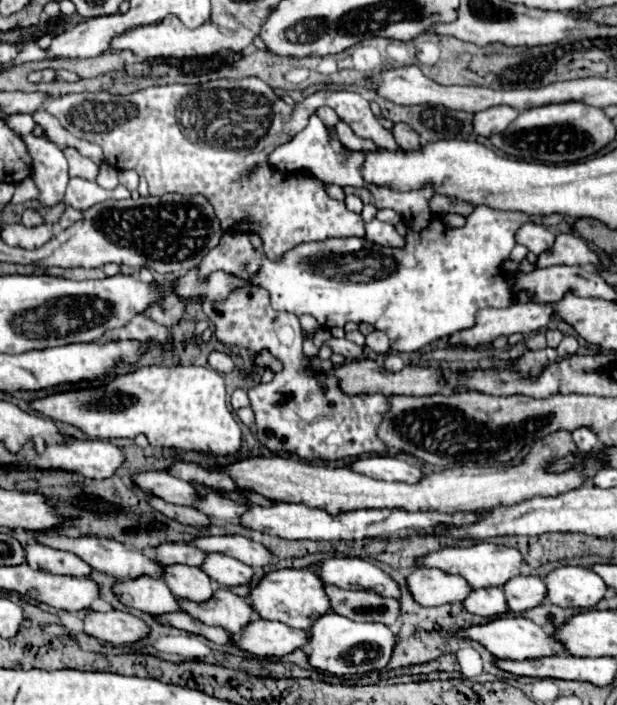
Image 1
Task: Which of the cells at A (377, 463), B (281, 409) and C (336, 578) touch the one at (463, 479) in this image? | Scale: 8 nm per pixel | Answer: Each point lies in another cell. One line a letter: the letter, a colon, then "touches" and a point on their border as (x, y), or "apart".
A: touches (385, 480)
B: touches (302, 458)
C: apart

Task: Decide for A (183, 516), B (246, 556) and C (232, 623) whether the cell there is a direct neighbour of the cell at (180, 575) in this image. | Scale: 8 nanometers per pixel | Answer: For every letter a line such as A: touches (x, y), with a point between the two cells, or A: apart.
A: apart
B: apart
C: touches (198, 602)

